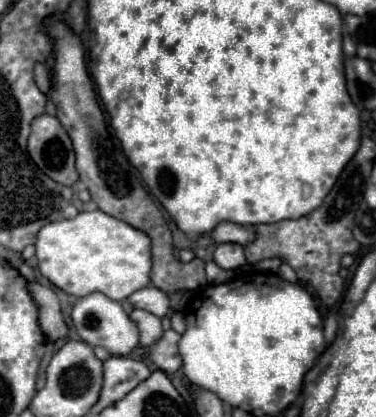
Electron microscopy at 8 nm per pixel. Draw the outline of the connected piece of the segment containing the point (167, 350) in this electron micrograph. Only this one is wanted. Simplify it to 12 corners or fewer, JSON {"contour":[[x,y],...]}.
{"contour":[[167,329],[149,359],[167,375],[181,367],[179,333]]}

